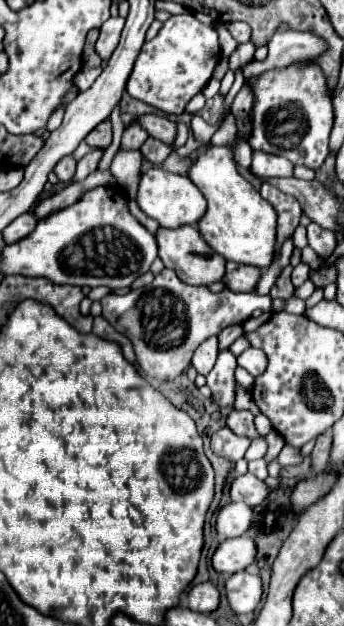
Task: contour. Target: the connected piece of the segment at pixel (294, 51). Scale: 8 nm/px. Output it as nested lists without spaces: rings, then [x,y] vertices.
[[[277,32],[269,42],[269,54],[263,62],[251,60],[241,68],[245,80],[261,76],[267,70],[289,66],[291,62],[315,58],[325,50],[325,42],[311,32]]]

